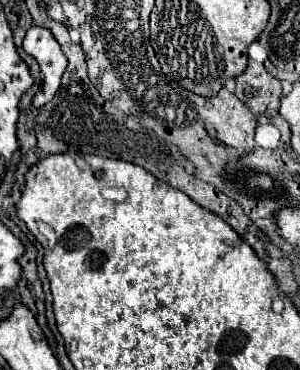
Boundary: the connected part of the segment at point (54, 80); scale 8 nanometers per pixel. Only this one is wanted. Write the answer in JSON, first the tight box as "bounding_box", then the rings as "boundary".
{"bounding_box":[24,25,68,107],"boundary":[[[38,25],[30,27],[30,31],[24,37],[24,51],[38,59],[40,63],[40,75],[42,75],[42,87],[34,95],[34,105],[42,107],[44,103],[52,101],[54,93],[60,87],[60,79],[64,75],[64,69],[68,67],[68,59],[64,57],[60,43],[52,37],[50,31],[40,29]]]}

